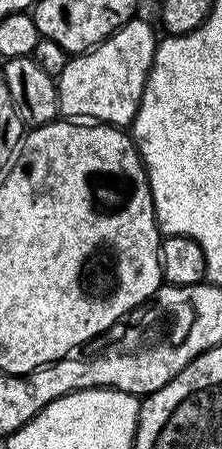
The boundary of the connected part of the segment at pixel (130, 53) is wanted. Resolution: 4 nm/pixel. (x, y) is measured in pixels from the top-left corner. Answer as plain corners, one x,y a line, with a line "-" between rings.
134,19
126,23
122,29
114,31
100,45
87,50
86,53
70,56
63,71
55,78
57,107
60,116
65,119
88,119
93,123
104,123
118,127
132,126
135,115
139,111
139,103
143,99
143,87
147,83
151,63
155,59
159,33
156,28
154,29
147,22

